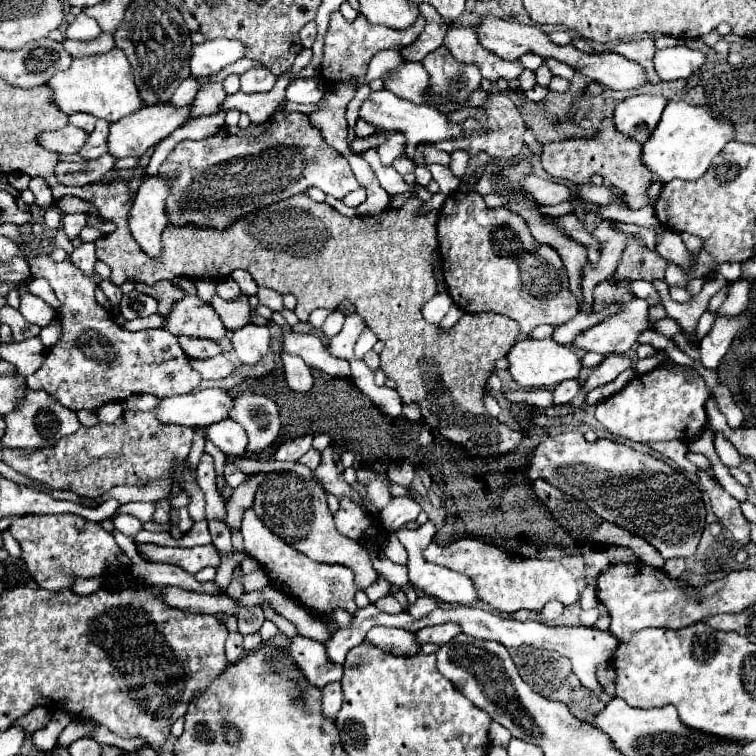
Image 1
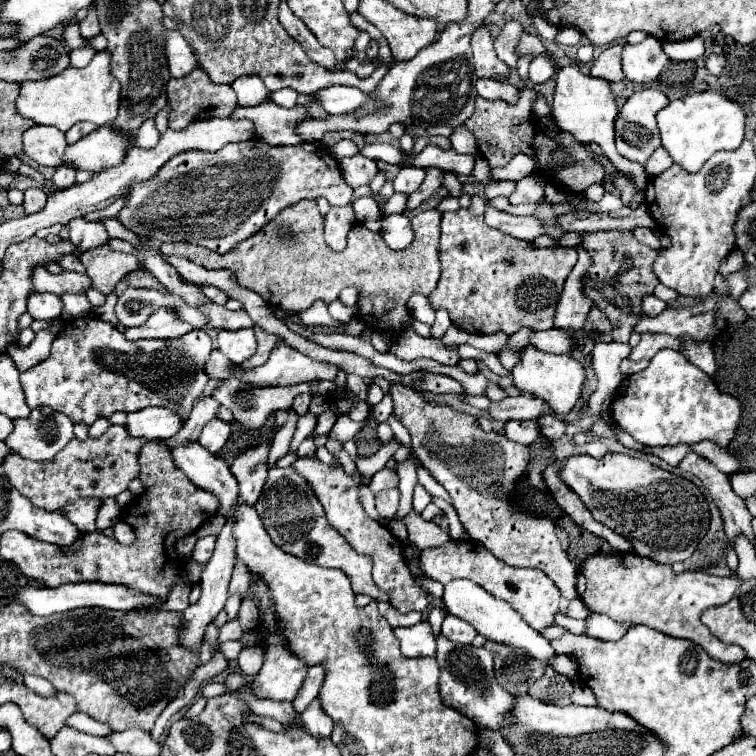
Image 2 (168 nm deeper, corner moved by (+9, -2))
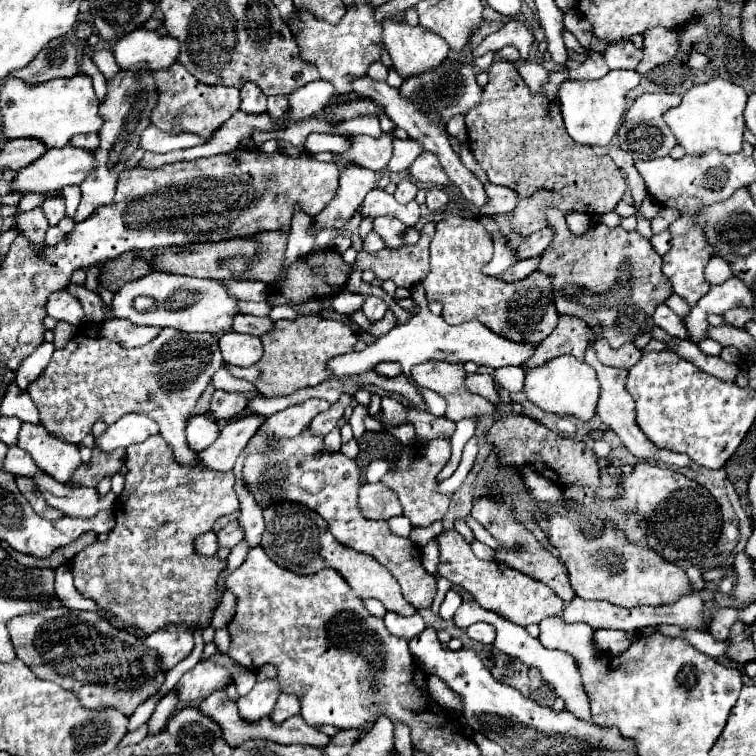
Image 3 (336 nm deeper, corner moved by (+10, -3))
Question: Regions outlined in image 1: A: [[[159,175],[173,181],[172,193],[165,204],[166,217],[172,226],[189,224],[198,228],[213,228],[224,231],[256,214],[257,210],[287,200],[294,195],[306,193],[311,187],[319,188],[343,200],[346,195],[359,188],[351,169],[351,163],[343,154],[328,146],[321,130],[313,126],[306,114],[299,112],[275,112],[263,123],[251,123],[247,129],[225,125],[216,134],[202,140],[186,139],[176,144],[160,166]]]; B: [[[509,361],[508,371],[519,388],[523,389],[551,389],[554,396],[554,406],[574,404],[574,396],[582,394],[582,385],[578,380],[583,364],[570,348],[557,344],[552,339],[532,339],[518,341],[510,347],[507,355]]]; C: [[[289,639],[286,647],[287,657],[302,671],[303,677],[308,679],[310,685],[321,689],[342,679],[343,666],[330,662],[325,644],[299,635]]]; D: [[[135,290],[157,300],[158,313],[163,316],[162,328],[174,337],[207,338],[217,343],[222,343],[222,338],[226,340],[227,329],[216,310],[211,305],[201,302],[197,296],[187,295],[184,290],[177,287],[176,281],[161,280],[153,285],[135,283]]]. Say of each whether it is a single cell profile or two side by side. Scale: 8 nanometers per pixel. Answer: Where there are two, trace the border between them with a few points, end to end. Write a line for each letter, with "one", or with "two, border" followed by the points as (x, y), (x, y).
A: one
B: two, border (577, 379), (566, 379), (550, 388)
C: one
D: two, border (186, 294), (178, 299), (163, 317)

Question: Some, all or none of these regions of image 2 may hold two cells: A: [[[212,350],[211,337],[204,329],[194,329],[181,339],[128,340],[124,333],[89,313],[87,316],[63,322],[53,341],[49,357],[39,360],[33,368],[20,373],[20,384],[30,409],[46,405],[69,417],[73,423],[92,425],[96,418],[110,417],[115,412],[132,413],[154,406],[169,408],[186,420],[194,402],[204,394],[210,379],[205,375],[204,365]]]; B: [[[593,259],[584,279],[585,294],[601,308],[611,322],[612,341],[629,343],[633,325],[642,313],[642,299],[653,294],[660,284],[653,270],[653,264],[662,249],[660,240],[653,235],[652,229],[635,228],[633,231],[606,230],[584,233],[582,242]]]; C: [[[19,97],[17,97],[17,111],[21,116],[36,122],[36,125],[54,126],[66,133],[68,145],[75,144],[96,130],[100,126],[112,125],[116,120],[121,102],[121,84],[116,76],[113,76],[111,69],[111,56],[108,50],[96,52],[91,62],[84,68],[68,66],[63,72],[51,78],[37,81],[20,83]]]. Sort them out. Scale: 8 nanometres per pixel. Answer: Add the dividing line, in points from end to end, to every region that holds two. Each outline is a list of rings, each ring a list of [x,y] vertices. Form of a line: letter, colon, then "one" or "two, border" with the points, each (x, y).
A: one
B: two, border (632, 231), (632, 234), (641, 243), (657, 251)
C: two, border (99, 126), (91, 121), (83, 120), (75, 123), (66, 133)

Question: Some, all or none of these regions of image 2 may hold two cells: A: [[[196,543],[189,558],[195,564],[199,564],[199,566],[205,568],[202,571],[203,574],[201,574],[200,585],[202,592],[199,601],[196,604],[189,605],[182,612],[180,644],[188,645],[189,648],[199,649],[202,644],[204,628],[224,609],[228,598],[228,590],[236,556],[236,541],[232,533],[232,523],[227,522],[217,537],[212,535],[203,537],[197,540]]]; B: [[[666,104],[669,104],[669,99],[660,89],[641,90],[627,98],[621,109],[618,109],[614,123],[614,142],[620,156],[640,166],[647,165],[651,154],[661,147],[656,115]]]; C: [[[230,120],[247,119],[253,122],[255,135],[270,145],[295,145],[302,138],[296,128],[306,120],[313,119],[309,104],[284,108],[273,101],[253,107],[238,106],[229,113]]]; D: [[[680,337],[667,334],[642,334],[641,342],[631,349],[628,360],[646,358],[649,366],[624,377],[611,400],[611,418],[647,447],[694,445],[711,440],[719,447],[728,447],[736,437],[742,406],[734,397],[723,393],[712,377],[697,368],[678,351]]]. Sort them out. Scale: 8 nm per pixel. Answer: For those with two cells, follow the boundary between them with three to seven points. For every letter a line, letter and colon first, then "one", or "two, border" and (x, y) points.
A: two, border (216, 537), (213, 551), (208, 562), (203, 566)
B: one
C: one
D: two, border (677, 351), (671, 348), (659, 349), (650, 359)

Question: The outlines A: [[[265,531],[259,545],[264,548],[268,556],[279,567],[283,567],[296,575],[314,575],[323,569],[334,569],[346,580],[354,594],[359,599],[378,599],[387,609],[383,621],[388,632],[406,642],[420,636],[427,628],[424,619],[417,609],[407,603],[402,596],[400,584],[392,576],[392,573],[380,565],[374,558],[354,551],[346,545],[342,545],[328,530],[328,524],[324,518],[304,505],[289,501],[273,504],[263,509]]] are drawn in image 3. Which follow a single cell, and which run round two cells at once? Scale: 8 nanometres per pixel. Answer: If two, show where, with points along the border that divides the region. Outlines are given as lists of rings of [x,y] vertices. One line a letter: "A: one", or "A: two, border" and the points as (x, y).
A: two, border (387, 612), (396, 612), (404, 616), (416, 612)

